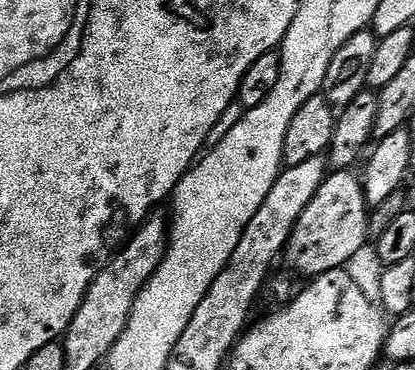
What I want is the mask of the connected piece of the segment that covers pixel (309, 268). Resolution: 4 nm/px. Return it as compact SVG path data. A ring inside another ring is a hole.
M353 170L334 171L316 189L316 197L308 201L308 209L300 213L296 229L290 234L284 259L306 277L317 277L329 271L341 271L368 243L370 211L366 206L362 180Z

